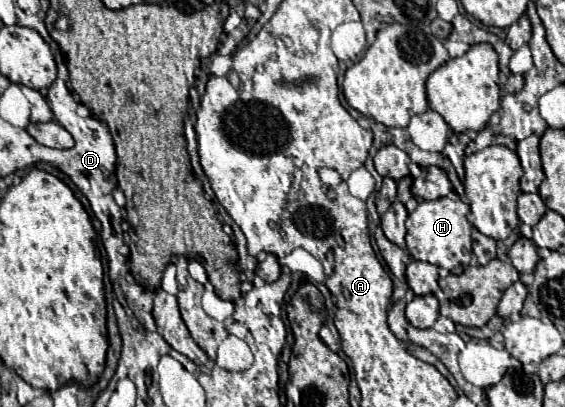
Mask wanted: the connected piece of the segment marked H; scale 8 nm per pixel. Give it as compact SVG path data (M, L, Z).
M439 198L433 202L419 202L419 206L409 214L405 226L405 244L409 254L415 260L423 260L429 264L435 264L439 268L445 268L453 274L463 272L463 268L469 266L471 260L471 222L467 220L469 206L461 200L451 198Z

